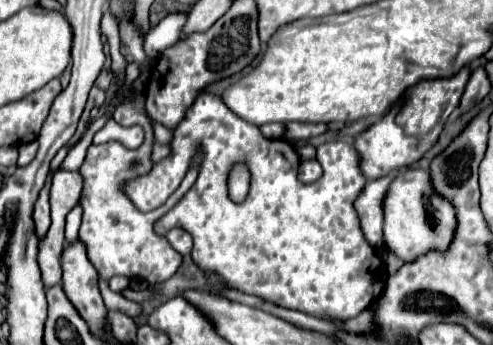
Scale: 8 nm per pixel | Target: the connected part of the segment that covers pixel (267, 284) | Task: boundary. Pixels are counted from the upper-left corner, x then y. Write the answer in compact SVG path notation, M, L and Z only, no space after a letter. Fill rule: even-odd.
M201 90L195 98L195 102L191 104L191 108L187 110L185 118L179 122L179 126L173 130L173 139L169 145L171 150L197 150L202 153L201 168L199 168L199 176L195 180L195 184L191 186L191 189L179 202L179 206L171 208L171 212L167 212L163 218L159 218L159 222L155 222L153 230L161 236L165 236L171 228L183 228L187 230L191 236L193 236L193 250L191 250L191 256L193 256L193 262L197 264L197 268L201 268L203 272L215 272L219 274L227 286L239 290L239 292L245 292L245 294L253 294L253 296L259 296L263 300L269 300L277 306L283 306L283 308L289 308L289 310L299 310L299 312L305 312L309 316L315 316L315 318L331 318L331 320L349 320L349 318L355 318L359 312L363 312L365 308L369 308L377 298L379 294L383 292L383 282L385 282L385 266L383 262L379 260L379 256L375 254L373 246L363 238L363 232L361 232L361 226L359 226L359 218L355 214L355 208L353 208L353 202L355 198L359 196L361 188L367 184L365 176L361 174L359 170L359 154L355 152L355 148L349 144L349 142L327 142L327 144L321 144L319 146L319 164L323 168L323 176L315 182L315 184L301 184L297 180L297 150L293 148L293 144L285 142L285 140L269 140L261 134L261 130L257 126L251 126L247 122L243 122L239 116L231 114L231 110L227 110L227 106L223 104L223 100L207 90ZM235 164L245 164L249 174L251 174L251 180L249 180L249 194L247 198L237 204L233 202L231 198L227 198L227 174L231 172L231 168Z

